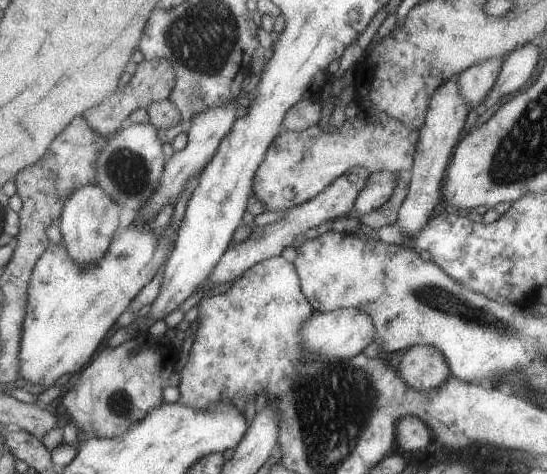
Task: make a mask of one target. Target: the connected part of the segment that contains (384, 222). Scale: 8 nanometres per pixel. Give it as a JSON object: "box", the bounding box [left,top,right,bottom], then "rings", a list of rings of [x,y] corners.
{"box":[357,172,408,229],"rings":[[[398,172],[396,174],[398,174],[398,178],[395,180],[395,188],[389,200],[377,210],[357,216],[359,223],[376,229],[382,226],[392,225],[396,221],[397,211],[402,200],[406,197],[408,184],[406,175],[401,175]]]}

